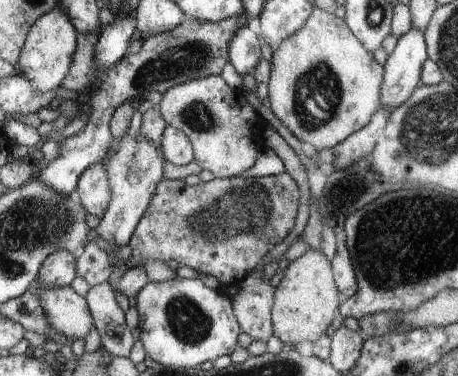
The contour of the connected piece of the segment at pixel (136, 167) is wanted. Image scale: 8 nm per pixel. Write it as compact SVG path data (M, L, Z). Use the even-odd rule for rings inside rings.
M134 110L128 132L119 140L122 144L104 163L108 167L108 182L112 196L99 226L95 229L98 236L114 245L115 249L129 244L134 229L138 226L140 218L144 216L156 192L158 182L164 179L164 164L167 160L161 148L156 148L154 144L150 144L148 138L142 136L142 122L143 114Z

